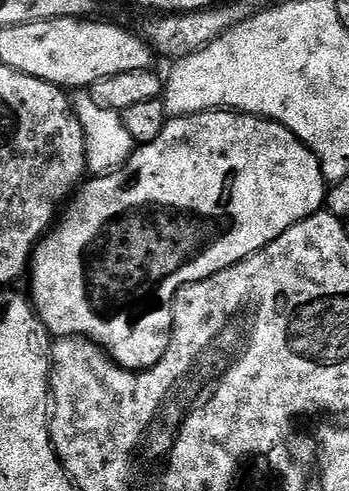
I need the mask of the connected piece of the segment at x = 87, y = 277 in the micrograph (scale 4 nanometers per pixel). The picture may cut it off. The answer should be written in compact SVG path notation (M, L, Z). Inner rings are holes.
M230 110L198 112L192 116L168 119L165 130L161 130L161 138L157 138L157 142L138 145L126 165L118 172L96 175L76 191L73 199L66 205L65 211L58 217L57 223L35 248L29 265L29 280L31 276L29 299L52 337L82 336L84 340L93 341L116 364L120 364L127 371L144 372L157 362L161 362L165 350L169 350L171 331L175 321L175 295L185 285L201 282L257 254L262 248L269 246L269 242L281 238L285 230L297 226L297 222L320 211L324 207L328 191L329 185L323 177L318 158L291 131L278 124L276 120L265 120L262 116L249 116L245 112Z

